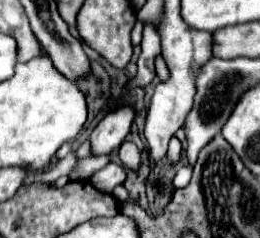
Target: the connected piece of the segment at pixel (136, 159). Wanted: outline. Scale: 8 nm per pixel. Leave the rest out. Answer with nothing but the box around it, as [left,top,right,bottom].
[119,141,143,171]

